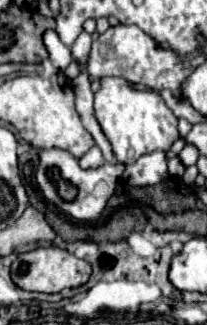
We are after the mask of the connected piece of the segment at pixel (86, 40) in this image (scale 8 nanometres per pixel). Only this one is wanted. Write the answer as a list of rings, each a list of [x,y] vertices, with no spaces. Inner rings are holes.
[[[82,32],[76,42],[72,44],[72,56],[76,62],[86,64],[88,62],[88,54],[90,54],[90,46],[92,46],[92,36],[88,32]]]

